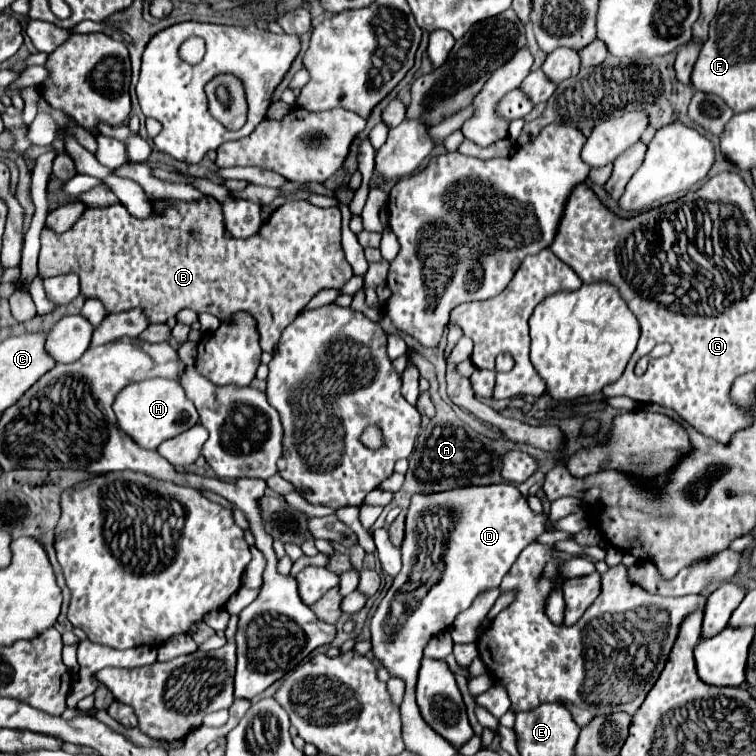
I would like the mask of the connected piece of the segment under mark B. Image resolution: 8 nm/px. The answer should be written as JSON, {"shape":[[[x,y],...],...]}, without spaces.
{"shape":[[[205,195],[197,203],[169,201],[173,205],[167,211],[153,213],[145,221],[129,215],[123,205],[113,205],[107,209],[87,209],[73,229],[63,235],[43,229],[39,275],[75,273],[81,279],[81,293],[87,299],[101,299],[109,313],[141,307],[151,323],[165,323],[181,309],[211,313],[219,321],[231,323],[235,313],[245,311],[255,319],[261,349],[271,355],[277,349],[283,329],[295,321],[321,289],[339,289],[353,277],[341,249],[341,211],[337,207],[321,209],[307,201],[289,201],[273,211],[257,235],[235,239],[225,231],[223,211],[213,197]]]}

